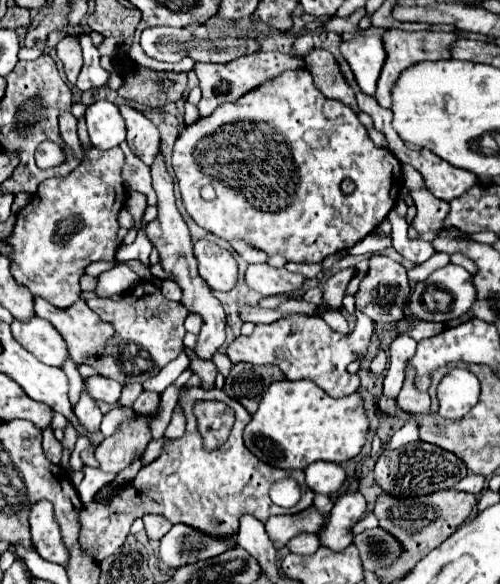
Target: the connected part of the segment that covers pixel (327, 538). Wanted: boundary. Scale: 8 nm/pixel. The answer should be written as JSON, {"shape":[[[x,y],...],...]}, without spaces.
{"shape":[[[361,492],[343,494],[335,500],[335,506],[329,516],[329,524],[323,532],[319,532],[319,544],[333,552],[343,552],[349,544],[353,544],[353,524],[361,520],[365,512],[365,498]]]}

